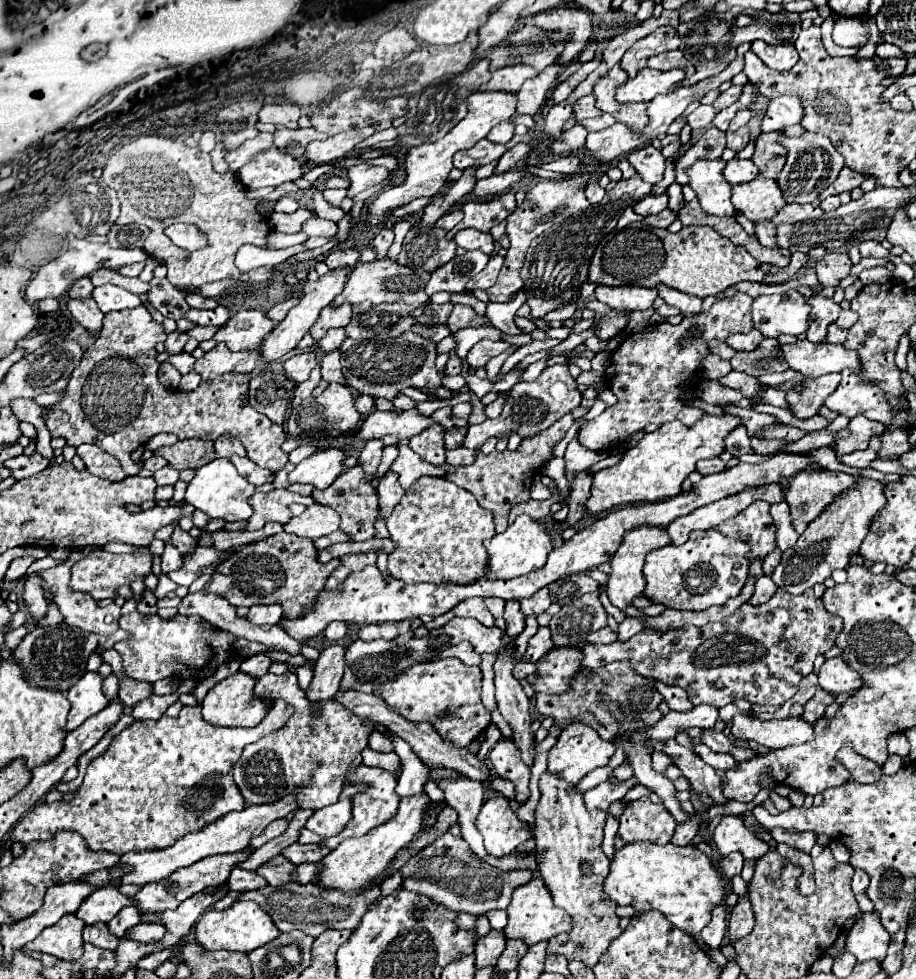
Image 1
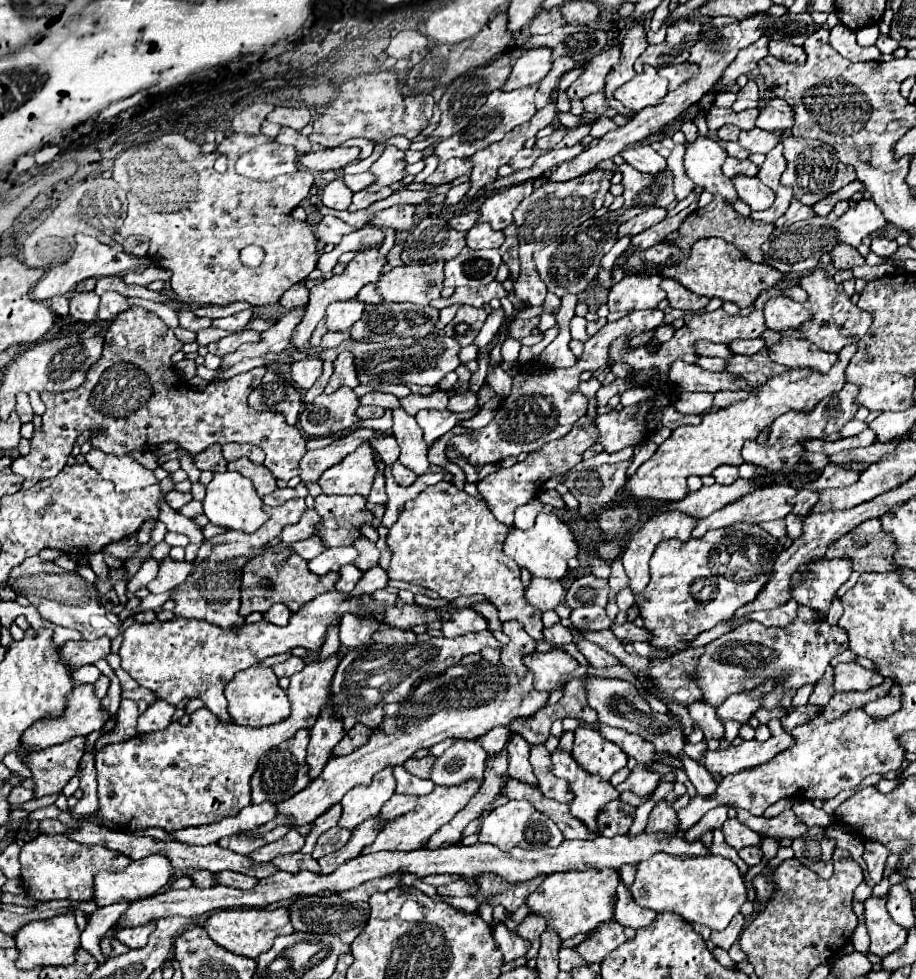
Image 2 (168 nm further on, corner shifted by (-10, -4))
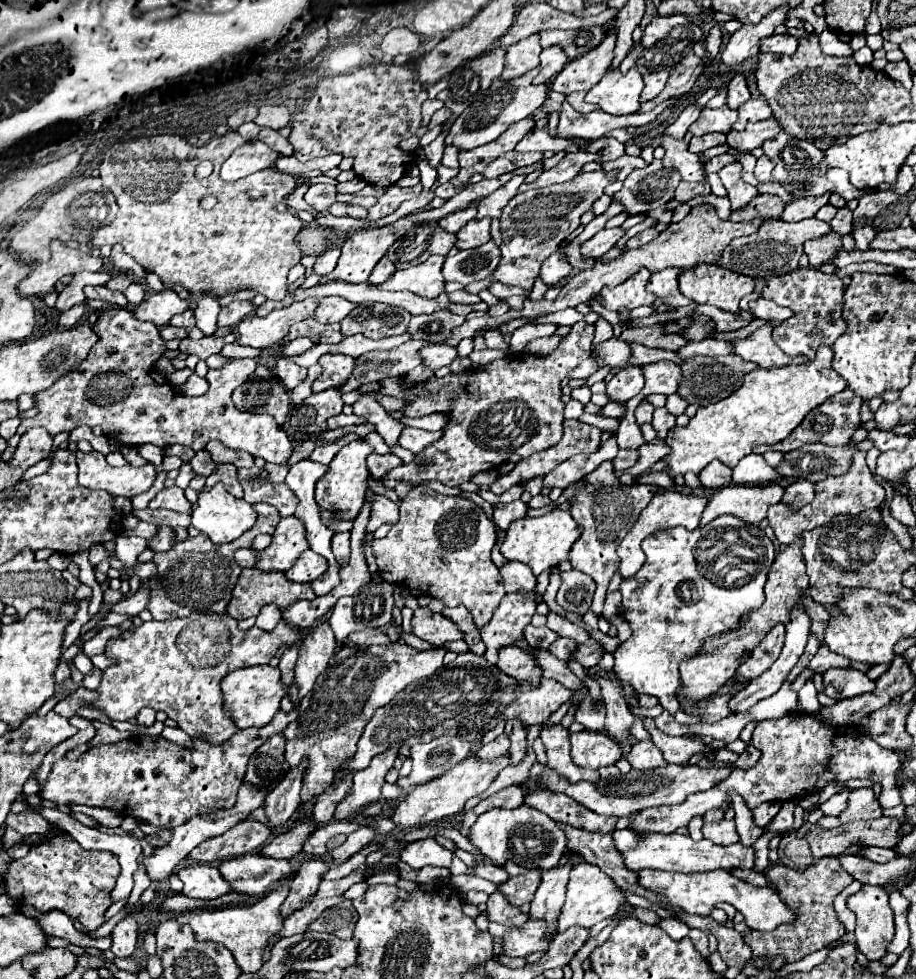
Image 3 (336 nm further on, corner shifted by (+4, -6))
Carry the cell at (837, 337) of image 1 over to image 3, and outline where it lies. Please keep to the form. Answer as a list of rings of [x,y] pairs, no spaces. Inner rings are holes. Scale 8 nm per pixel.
[[[821,347],[817,349],[817,357],[805,365],[753,369],[745,377],[743,387],[733,395],[701,407],[685,427],[675,425],[669,431],[665,445],[671,449],[671,453],[661,459],[667,463],[665,473],[669,473],[669,477],[685,475],[689,471],[699,473],[715,459],[733,469],[739,459],[753,451],[753,447],[783,441],[811,409],[845,389],[845,381],[833,371],[831,361],[831,347]]]

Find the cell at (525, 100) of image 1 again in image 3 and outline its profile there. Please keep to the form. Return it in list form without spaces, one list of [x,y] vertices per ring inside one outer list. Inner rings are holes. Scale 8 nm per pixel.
[[[553,45],[553,47],[543,49],[537,83],[551,83],[557,77],[557,73],[565,67],[565,63],[567,63],[567,57],[565,57],[561,47]]]

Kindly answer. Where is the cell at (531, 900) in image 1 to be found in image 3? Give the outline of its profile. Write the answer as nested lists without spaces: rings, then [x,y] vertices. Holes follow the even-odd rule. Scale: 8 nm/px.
[[[577,863],[573,865],[573,873],[569,877],[569,885],[567,885],[567,901],[561,909],[559,921],[557,921],[557,931],[569,929],[573,925],[579,927],[593,927],[595,923],[599,923],[601,919],[613,917],[619,909],[619,905],[623,905],[625,899],[619,893],[619,889],[615,887],[613,879],[609,875],[605,875],[597,865],[591,863]]]

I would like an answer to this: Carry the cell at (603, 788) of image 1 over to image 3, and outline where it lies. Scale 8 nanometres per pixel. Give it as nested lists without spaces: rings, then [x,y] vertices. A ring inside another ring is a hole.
[[[637,741],[627,753],[627,761],[631,763],[631,769],[657,769],[667,765],[653,741]]]

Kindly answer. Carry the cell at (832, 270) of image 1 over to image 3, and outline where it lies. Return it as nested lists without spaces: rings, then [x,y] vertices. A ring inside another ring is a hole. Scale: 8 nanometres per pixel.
[[[831,231],[831,233],[823,235],[821,239],[807,241],[807,243],[803,245],[803,251],[805,251],[805,255],[809,257],[809,263],[811,263],[813,267],[819,267],[819,265],[823,265],[823,263],[829,263],[829,261],[837,255],[837,251],[839,251],[839,247],[841,247],[841,239],[843,239],[843,237],[841,237],[839,233]]]

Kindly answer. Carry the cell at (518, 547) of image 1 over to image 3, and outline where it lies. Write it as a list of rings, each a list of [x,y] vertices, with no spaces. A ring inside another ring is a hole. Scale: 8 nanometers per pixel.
[[[551,511],[543,517],[525,517],[525,519],[513,521],[513,525],[509,525],[505,543],[501,545],[501,553],[505,555],[505,559],[525,563],[533,569],[535,575],[541,575],[543,571],[547,571],[567,559],[569,549],[579,535],[581,535],[581,529],[573,521],[569,511]]]

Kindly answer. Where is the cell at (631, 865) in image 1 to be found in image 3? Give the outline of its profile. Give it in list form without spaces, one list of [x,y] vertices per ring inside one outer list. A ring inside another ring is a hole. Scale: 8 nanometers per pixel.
[[[641,869],[637,883],[647,891],[653,891],[653,893],[665,897],[671,907],[679,907],[689,915],[709,917],[711,911],[715,909],[717,901],[727,901],[739,913],[743,913],[745,923],[751,929],[759,929],[759,931],[773,931],[777,925],[789,923],[789,921],[795,919],[795,915],[779,899],[775,889],[755,887],[747,881],[741,881],[741,879],[733,877],[725,869],[715,869],[713,873],[669,873],[669,871],[657,871],[657,869]]]

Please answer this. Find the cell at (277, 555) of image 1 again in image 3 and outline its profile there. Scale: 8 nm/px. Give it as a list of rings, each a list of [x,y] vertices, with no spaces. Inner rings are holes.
[[[243,569],[241,577],[237,579],[237,585],[233,589],[233,597],[227,605],[227,613],[233,619],[247,619],[257,617],[259,609],[263,605],[277,605],[281,611],[285,611],[289,605],[293,605],[299,599],[315,599],[317,595],[311,589],[311,583],[295,583],[285,577],[285,573],[261,573],[261,569]]]

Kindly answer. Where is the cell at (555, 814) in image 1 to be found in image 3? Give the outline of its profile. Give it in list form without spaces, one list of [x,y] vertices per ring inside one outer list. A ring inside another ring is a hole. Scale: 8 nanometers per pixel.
[[[559,723],[557,725],[545,725],[543,731],[541,731],[541,741],[547,749],[547,765],[549,769],[561,773],[561,777],[565,777],[567,781],[571,783],[577,783],[577,781],[589,781],[589,783],[597,783],[599,781],[599,773],[597,771],[587,771],[587,769],[581,769],[577,767],[573,761],[571,761],[571,755],[569,755],[569,731],[563,729]]]

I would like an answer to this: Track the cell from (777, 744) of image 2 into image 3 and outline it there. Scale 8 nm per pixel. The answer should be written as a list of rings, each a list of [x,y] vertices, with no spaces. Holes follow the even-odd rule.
[[[747,745],[747,749],[739,755],[739,759],[733,765],[729,765],[729,767],[715,767],[715,765],[707,765],[707,767],[699,767],[699,765],[687,765],[687,767],[665,765],[665,767],[651,769],[651,771],[629,771],[627,775],[619,775],[619,777],[611,777],[611,779],[601,779],[597,785],[587,783],[587,781],[579,781],[579,783],[571,785],[569,781],[565,781],[563,777],[559,777],[555,771],[543,767],[541,763],[535,763],[531,767],[529,783],[533,785],[535,781],[541,781],[547,789],[561,791],[561,793],[573,797],[577,803],[589,807],[595,813],[613,815],[613,817],[625,817],[629,813],[635,813],[635,811],[641,811],[641,809],[647,809],[647,807],[683,803],[687,795],[711,789],[713,785],[717,785],[719,781],[723,781],[725,777],[729,777],[729,773],[733,769],[751,769],[759,761],[759,755],[761,755],[761,751],[757,747]]]

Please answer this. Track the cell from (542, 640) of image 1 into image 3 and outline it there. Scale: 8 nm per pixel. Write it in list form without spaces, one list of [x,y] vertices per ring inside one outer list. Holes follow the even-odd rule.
[[[529,625],[529,627],[525,629],[525,641],[527,641],[531,647],[535,647],[535,649],[549,649],[549,645],[551,645],[557,637],[559,637],[559,635],[553,633],[553,631],[549,631],[547,627],[533,627],[533,625]]]

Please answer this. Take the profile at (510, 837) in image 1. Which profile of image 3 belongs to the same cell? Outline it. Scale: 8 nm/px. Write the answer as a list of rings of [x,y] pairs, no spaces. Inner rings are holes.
[[[521,805],[517,809],[491,809],[483,813],[475,823],[473,829],[469,829],[469,841],[495,865],[503,865],[505,861],[515,861],[529,869],[551,869],[557,865],[559,857],[565,851],[565,833],[557,827],[553,819],[549,819],[545,813]]]

